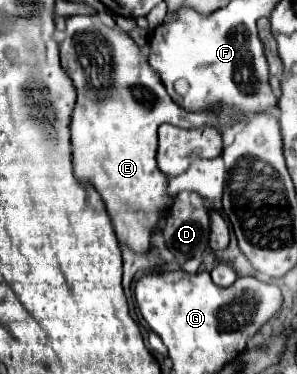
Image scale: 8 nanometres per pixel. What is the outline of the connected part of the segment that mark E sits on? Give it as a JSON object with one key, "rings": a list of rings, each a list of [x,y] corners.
{"rings":[[[68,19],[66,41],[62,41],[60,45],[60,59],[78,91],[70,127],[74,145],[74,173],[78,177],[78,183],[88,183],[100,193],[120,245],[136,253],[148,253],[152,247],[152,233],[172,205],[172,195],[168,193],[168,177],[160,173],[156,165],[158,127],[162,123],[174,123],[176,127],[194,129],[206,123],[218,127],[218,123],[214,123],[208,113],[190,113],[176,105],[166,93],[158,73],[150,69],[136,43],[126,33],[104,27],[104,23],[100,23],[98,19]]]}

